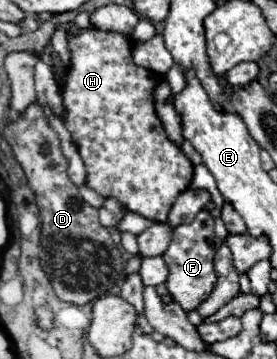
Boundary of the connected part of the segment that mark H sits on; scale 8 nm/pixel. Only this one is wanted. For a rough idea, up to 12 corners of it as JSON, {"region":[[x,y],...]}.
{"region":[[71,27],[87,185],[165,223],[193,177],[133,43]]}

